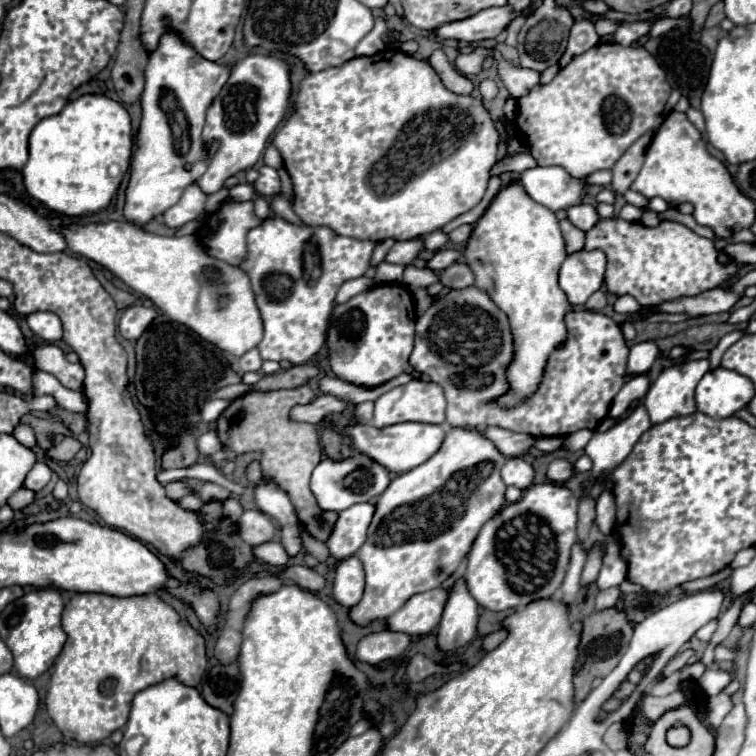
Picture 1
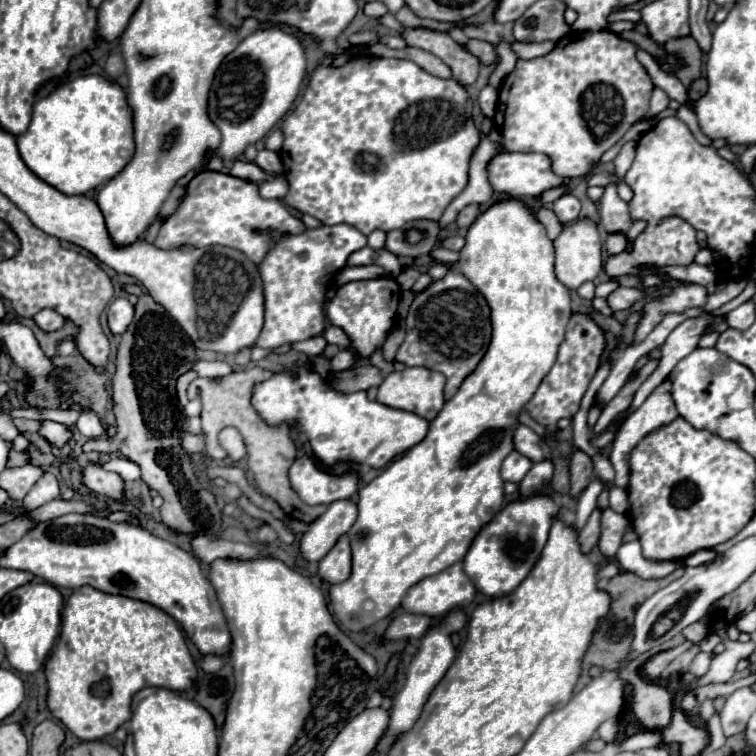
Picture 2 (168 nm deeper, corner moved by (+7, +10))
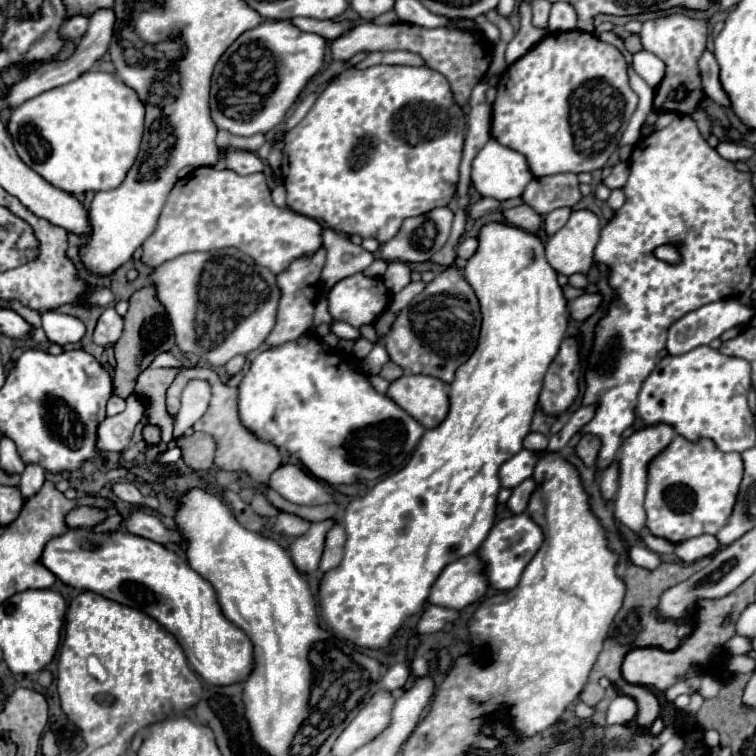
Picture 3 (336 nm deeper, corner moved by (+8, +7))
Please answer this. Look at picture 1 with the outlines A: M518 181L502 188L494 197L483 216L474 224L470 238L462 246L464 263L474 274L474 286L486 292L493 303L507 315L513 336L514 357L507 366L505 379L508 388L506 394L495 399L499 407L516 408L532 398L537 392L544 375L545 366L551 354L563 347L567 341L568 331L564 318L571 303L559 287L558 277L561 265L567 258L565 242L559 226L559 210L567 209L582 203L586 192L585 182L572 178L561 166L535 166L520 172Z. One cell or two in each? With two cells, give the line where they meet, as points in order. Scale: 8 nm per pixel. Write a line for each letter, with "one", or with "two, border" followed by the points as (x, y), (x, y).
A: two, border (518, 181), (535, 201), (557, 214)

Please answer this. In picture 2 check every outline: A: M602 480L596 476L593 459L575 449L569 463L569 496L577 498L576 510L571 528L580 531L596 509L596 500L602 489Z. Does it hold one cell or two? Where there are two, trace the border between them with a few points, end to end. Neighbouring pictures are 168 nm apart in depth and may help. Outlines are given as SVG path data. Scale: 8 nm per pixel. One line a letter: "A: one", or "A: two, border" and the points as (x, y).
A: two, border (595, 475), (586, 487), (576, 497)

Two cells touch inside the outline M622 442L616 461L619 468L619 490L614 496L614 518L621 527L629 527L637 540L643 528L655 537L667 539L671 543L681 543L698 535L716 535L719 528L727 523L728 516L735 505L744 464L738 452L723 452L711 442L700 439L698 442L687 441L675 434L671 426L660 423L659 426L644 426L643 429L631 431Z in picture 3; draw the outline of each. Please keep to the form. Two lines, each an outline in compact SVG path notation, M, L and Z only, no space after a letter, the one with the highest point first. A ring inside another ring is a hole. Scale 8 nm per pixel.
M660 423L659 426L644 426L639 431L631 431L631 434L633 434L631 437L629 435L625 437L616 458L619 468L619 490L614 496L614 518L623 529L629 527L639 540L642 529L646 528L647 514L644 501L648 486L649 463L671 444L675 431L671 426Z
M675 434L671 444L649 463L644 501L646 529L674 544L698 535L715 536L731 515L743 474L738 452L720 451L711 439L692 442Z

